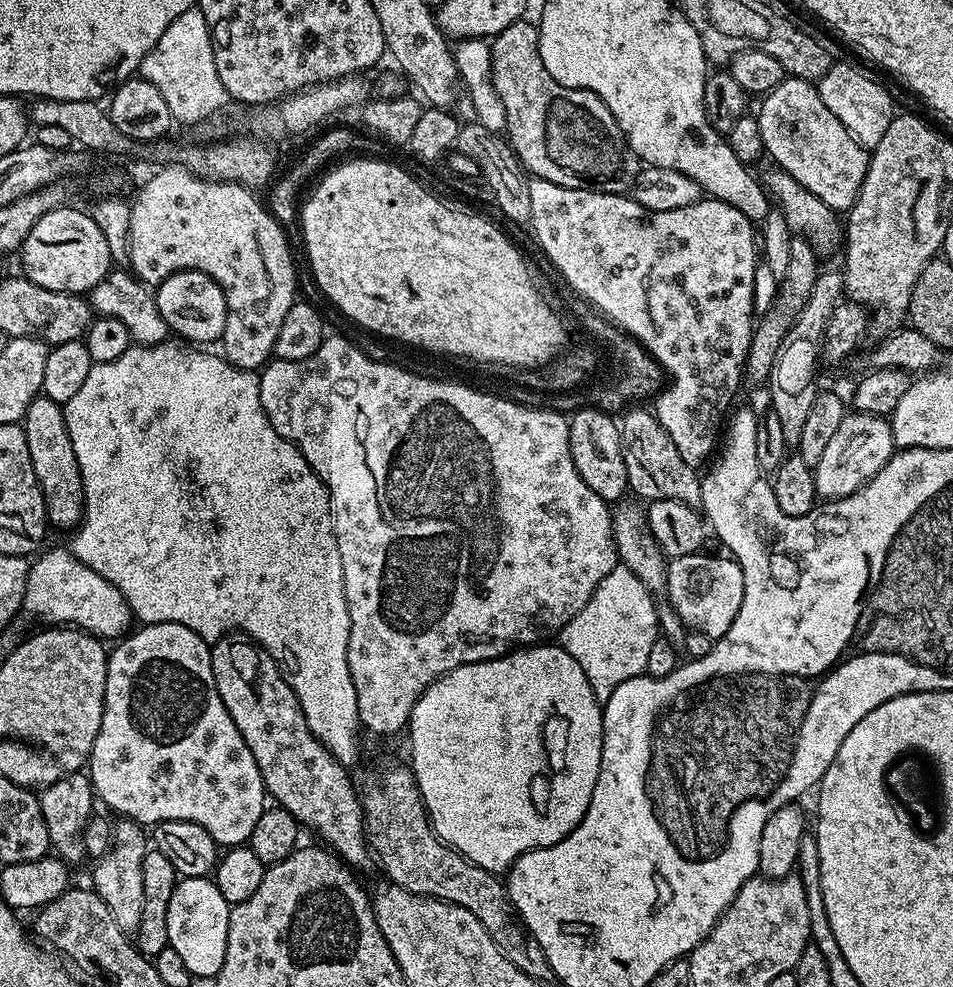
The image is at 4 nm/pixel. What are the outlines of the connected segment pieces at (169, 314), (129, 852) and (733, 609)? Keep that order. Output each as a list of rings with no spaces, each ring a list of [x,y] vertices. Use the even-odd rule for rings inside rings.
[[[194,270],[175,272],[170,274],[170,278],[155,285],[154,295],[158,314],[162,314],[169,333],[176,335],[177,332],[181,336],[181,338],[179,337],[181,341],[192,346],[212,346],[208,344],[215,345],[221,334],[224,333],[228,307],[226,298],[222,294],[218,282],[214,282],[214,278]]]
[[[120,818],[115,821],[112,830],[112,849],[93,863],[96,865],[92,868],[92,891],[98,894],[98,898],[102,898],[102,902],[106,902],[106,910],[110,910],[110,918],[114,918],[118,930],[129,934],[136,933],[142,920],[142,862],[149,850],[145,829],[132,820]]]
[[[674,556],[667,561],[666,600],[672,604],[688,630],[710,634],[713,642],[726,635],[742,606],[744,583],[735,560],[724,556]]]

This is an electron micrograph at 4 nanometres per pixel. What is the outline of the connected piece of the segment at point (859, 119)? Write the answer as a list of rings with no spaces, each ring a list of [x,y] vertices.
[[[833,63],[828,72],[818,81],[818,91],[826,110],[846,126],[846,130],[866,149],[873,149],[882,142],[886,126],[890,126],[894,109],[892,96],[876,80],[871,80],[864,72],[859,72],[852,64]]]

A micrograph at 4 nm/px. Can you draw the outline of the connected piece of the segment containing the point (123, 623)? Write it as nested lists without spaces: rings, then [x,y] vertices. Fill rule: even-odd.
[[[64,547],[37,555],[29,565],[23,611],[54,626],[75,626],[102,640],[121,639],[130,629],[134,617],[124,596],[112,583]],[[130,626],[130,627],[129,627]]]

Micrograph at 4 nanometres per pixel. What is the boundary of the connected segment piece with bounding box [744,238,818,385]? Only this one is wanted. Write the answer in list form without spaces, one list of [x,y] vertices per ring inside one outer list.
[[[793,238],[790,242],[790,262],[787,264],[787,271],[784,280],[779,281],[776,289],[776,300],[772,307],[759,317],[755,325],[748,360],[744,363],[744,376],[752,379],[754,383],[762,385],[769,379],[771,367],[774,366],[775,355],[778,354],[779,344],[786,338],[796,316],[800,315],[803,307],[810,298],[815,280],[818,275],[818,253],[810,246],[810,242],[803,238]]]

